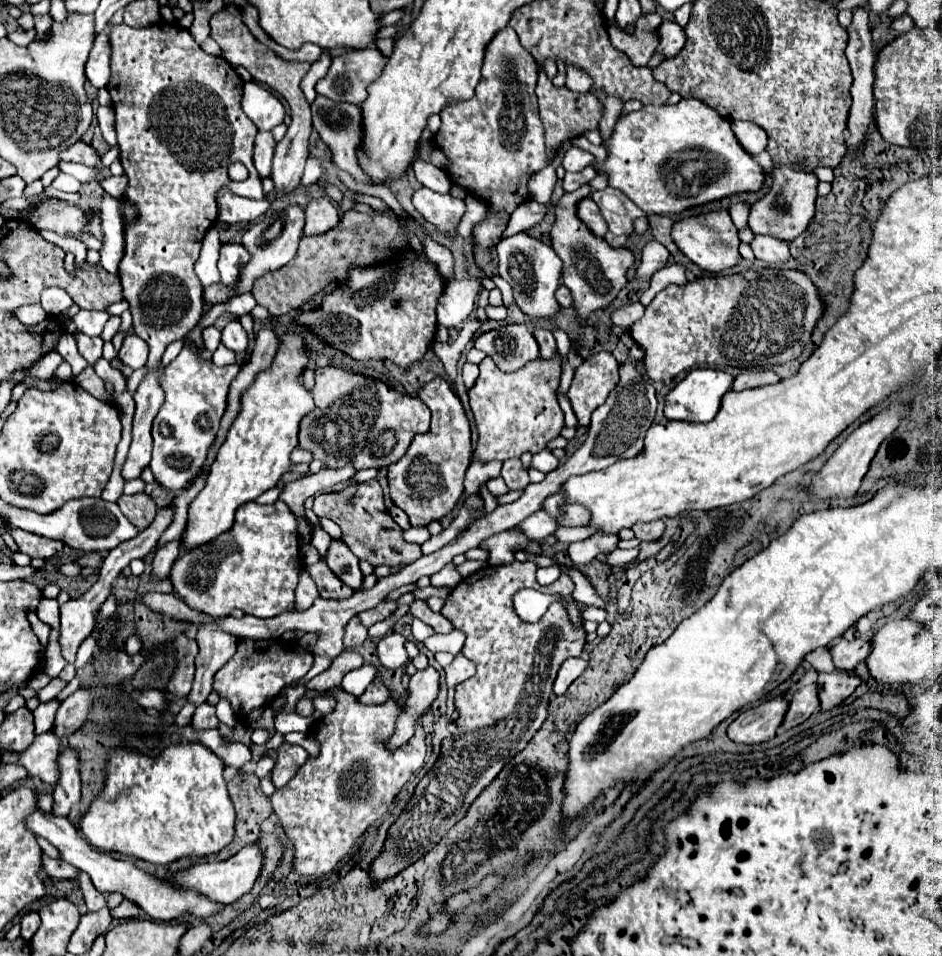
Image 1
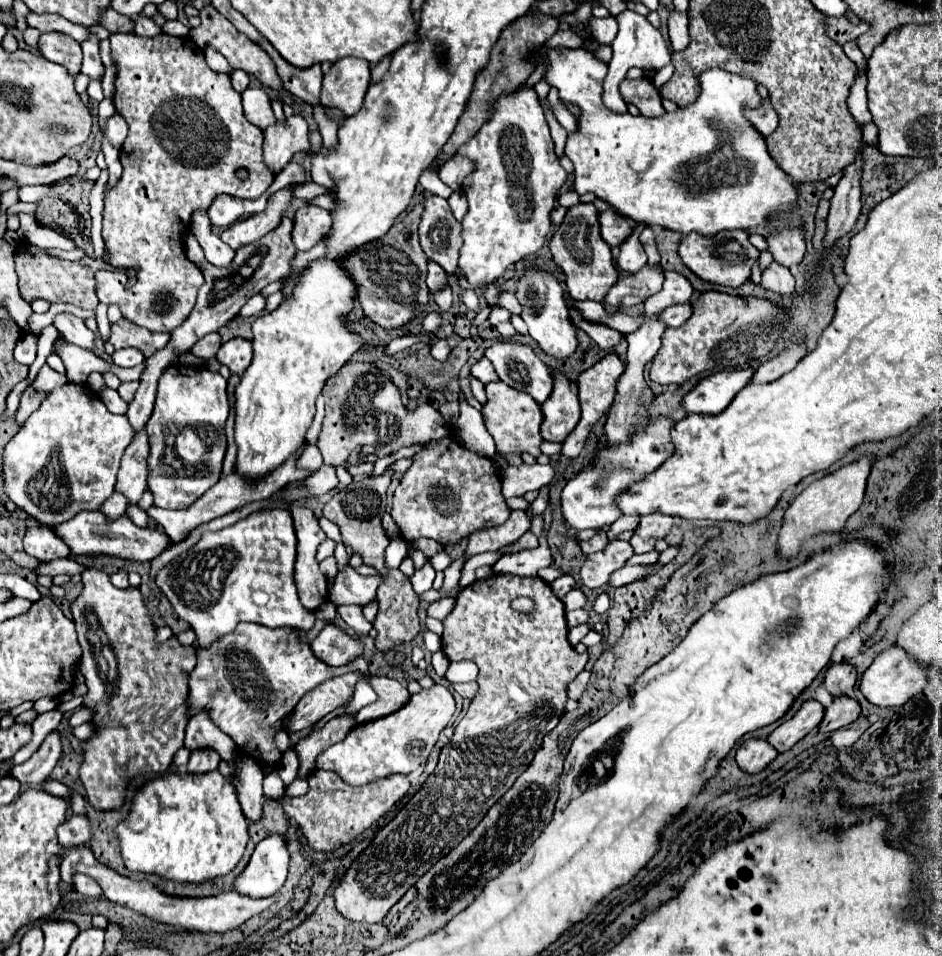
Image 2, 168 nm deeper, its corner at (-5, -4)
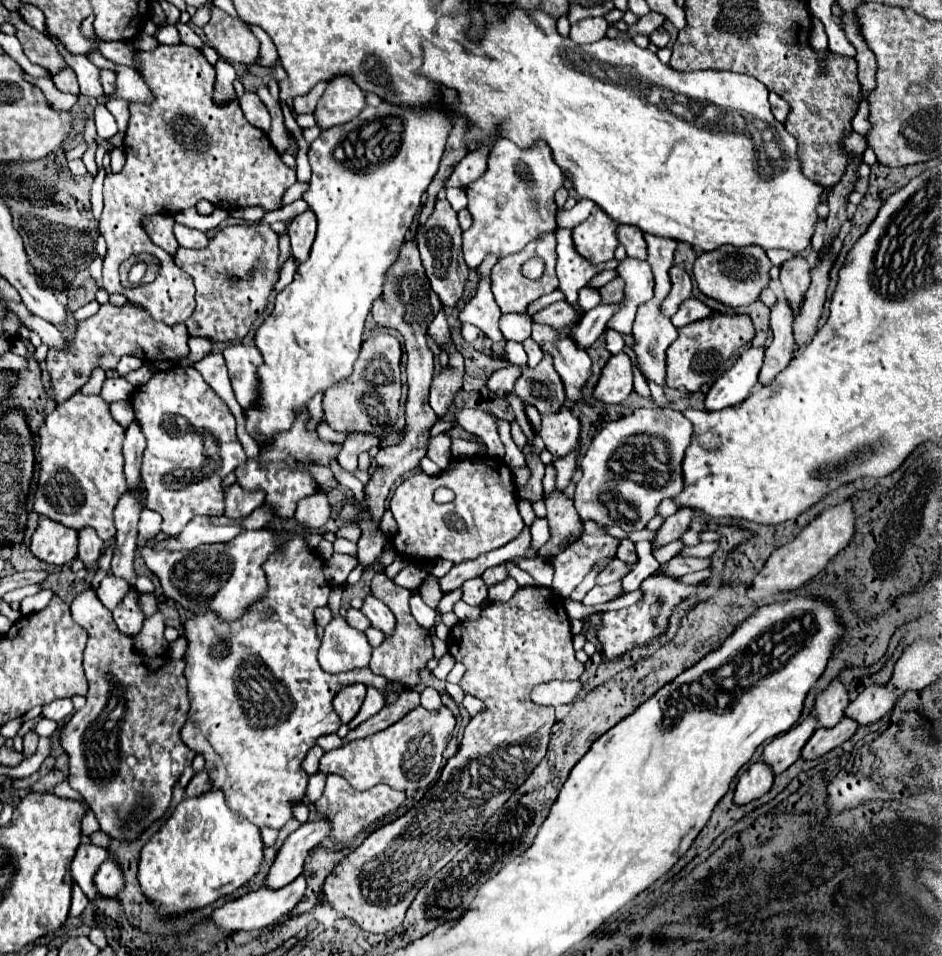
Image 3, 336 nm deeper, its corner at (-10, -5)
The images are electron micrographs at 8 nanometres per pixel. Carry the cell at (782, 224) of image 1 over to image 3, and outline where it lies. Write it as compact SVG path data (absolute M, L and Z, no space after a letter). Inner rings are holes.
M793 256L781 266L781 284L785 288L785 298L789 300L793 312L797 312L805 290L809 288L809 262L803 256Z

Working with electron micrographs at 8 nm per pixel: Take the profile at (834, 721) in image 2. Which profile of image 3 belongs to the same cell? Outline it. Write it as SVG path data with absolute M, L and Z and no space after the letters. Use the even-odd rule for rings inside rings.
M841 718L841 722L833 728L817 728L815 734L803 746L801 754L805 760L823 756L831 748L847 742L855 734L855 730L857 730L857 722L853 722L853 718Z

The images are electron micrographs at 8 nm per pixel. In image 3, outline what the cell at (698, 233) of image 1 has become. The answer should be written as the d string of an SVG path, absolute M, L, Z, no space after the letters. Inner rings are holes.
M719 246L717 250L701 252L695 258L693 276L699 290L705 296L727 304L729 308L737 308L737 306L751 304L759 298L759 292L769 284L769 268L771 262L765 250L761 250L759 246L743 246L743 248Z

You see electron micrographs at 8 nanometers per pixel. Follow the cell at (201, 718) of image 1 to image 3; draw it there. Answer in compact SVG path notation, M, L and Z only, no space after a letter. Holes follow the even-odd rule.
M203 768L199 772L195 772L195 776L191 778L191 782L185 788L187 796L199 796L203 792L207 792L211 788L211 778L209 778L209 770Z

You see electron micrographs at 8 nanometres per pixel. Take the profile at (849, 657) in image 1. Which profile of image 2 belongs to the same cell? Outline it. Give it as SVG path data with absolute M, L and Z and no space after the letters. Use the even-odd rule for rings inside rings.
M832 663L824 677L824 687L832 697L842 697L852 691L856 683L856 669L848 663Z

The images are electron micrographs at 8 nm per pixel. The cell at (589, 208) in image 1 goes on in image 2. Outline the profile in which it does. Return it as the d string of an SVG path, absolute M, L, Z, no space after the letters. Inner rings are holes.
M608 209L600 213L600 231L602 231L602 239L614 247L614 245L622 245L628 239L628 235L632 235L634 223L620 217L616 211Z

